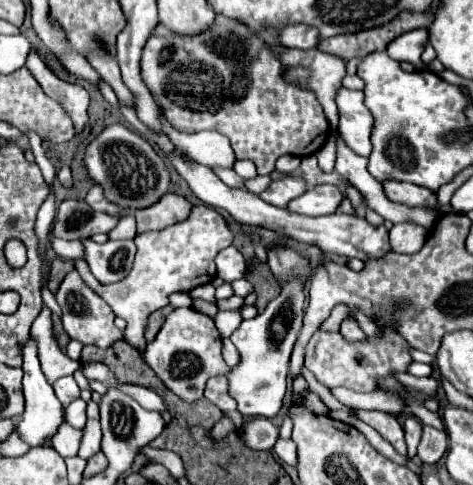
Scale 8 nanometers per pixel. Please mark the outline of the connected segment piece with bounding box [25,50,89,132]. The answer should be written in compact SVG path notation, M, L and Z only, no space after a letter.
M35 50L29 52L25 66L31 70L31 74L43 86L47 96L57 100L69 112L77 132L81 132L81 128L87 124L87 106L89 106L87 90L79 84L71 84L71 82L65 82L59 76L55 76Z

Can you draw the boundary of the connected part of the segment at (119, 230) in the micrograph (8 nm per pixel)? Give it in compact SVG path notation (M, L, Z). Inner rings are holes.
M129 212L127 216L123 216L123 220L117 224L117 228L113 228L111 230L111 234L109 234L109 238L113 240L117 240L117 238L135 238L135 234L137 234L137 222L135 222L135 216Z

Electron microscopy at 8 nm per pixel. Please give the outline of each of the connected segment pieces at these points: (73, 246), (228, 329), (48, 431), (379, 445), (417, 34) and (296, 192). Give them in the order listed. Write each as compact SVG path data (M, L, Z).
M53 238L51 242L55 254L59 258L65 258L65 260L77 260L77 258L83 258L83 244L79 240L59 240L59 238Z
M241 308L217 312L217 316L215 316L215 324L217 324L217 328L219 328L219 332L221 332L223 338L229 338L229 336L239 328L241 322L243 322L243 318L241 318Z
M29 340L23 346L23 392L25 392L25 412L21 414L19 422L17 422L17 434L21 440L25 440L29 446L49 446L49 440L57 434L61 422L63 422L63 406L59 404L59 400L53 394L53 388L47 384L41 366L39 366L39 358L37 358L37 344L35 340Z
M333 410L333 412L329 412L329 416L331 416L331 418L337 418L337 420L343 420L343 422L347 422L347 424L351 424L351 426L355 426L380 454L399 465L406 466L408 458L397 454L393 446L368 424L365 424L358 418L351 417L350 414L345 414L345 412L335 412L335 410Z
M417 28L417 30L405 32L403 36L395 38L387 46L387 54L393 60L407 60L407 62L415 64L419 70L425 70L427 66L421 62L421 54L423 54L425 44L427 44L427 30L425 28Z
M291 172L279 180L273 180L269 184L269 188L261 194L261 198L273 206L281 206L281 208L287 208L287 204L301 196L303 192L307 190L307 184L305 184L305 178L301 172Z

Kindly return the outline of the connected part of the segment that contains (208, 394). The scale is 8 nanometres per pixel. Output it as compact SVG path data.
M215 376L215 378L207 380L207 386L205 386L205 398L211 400L213 404L217 404L223 412L235 410L235 408L237 408L235 400L233 400L231 394L227 392L227 378L225 378L225 376Z

